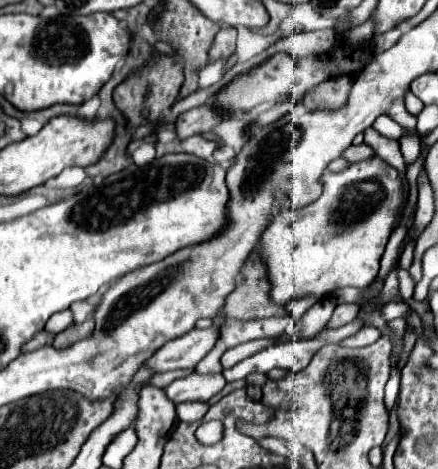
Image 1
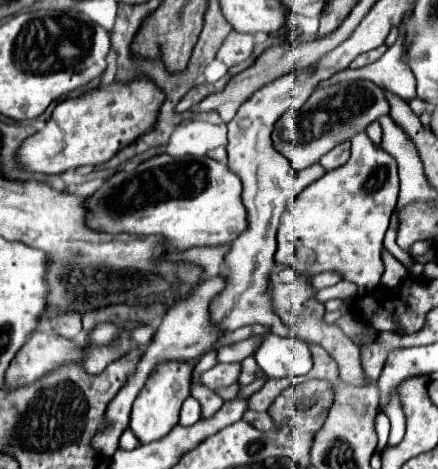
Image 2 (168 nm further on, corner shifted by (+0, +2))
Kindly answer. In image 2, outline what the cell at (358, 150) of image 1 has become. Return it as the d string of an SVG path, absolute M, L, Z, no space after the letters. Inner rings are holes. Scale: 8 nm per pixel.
M349 141L337 145L335 149L331 149L327 155L323 155L323 157L319 159L319 165L321 165L325 171L331 171L331 169L335 169L335 167L341 167L341 165L347 163L347 159L349 159L349 149L351 149L351 143L349 143Z

